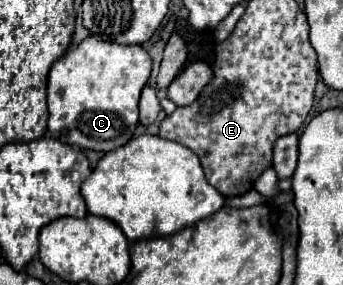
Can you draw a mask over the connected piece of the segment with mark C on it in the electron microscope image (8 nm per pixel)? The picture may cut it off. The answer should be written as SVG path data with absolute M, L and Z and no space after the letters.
M95 36L85 38L81 44L69 48L49 70L47 78L47 106L49 120L47 128L55 140L67 142L83 150L109 152L123 146L133 138L139 122L139 96L151 74L151 56L141 46L123 46L97 40Z

